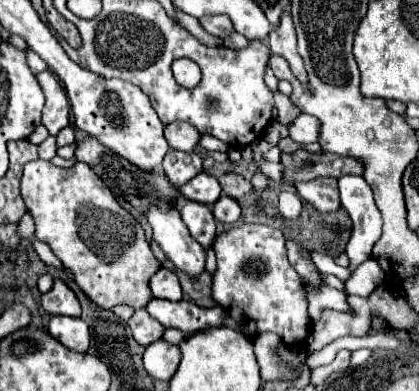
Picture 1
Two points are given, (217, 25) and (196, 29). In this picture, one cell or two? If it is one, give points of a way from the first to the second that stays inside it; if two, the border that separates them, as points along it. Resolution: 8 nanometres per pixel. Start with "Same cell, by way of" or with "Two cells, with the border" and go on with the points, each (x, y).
Two cells, with the border (200, 20), (201, 25), (205, 28), (207, 32), (209, 32), (211, 35), (220, 37), (224, 40)

